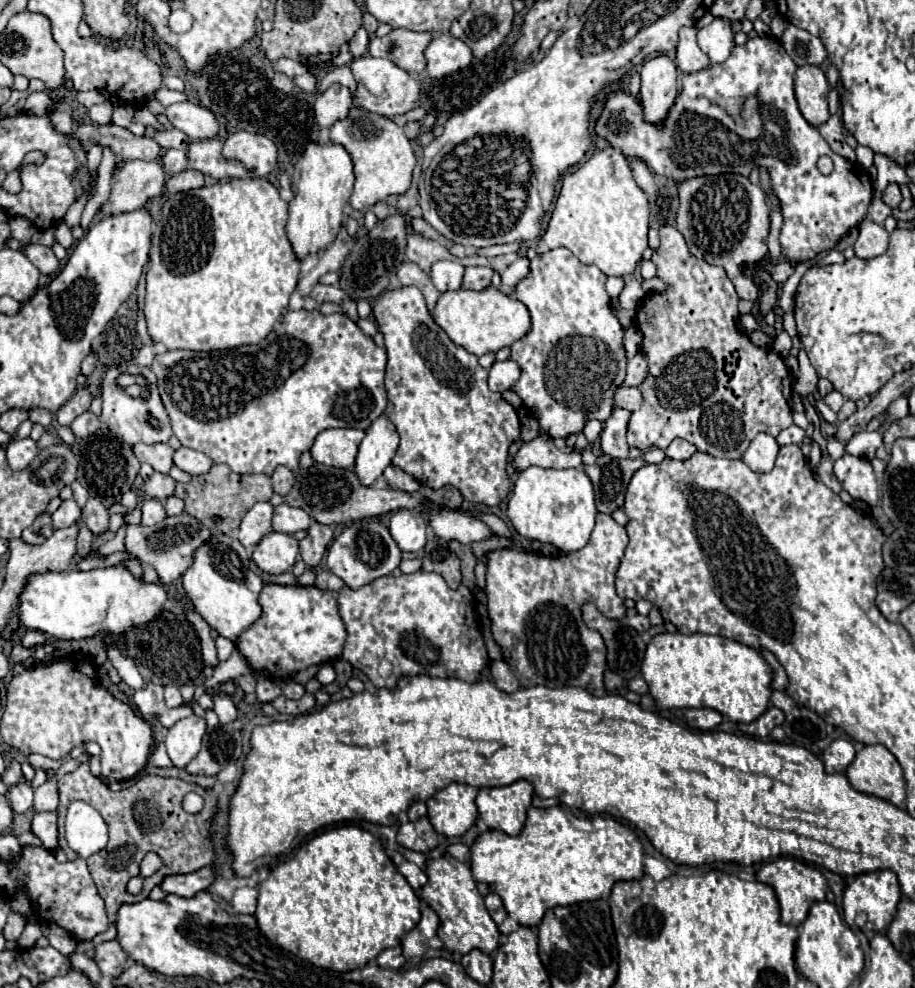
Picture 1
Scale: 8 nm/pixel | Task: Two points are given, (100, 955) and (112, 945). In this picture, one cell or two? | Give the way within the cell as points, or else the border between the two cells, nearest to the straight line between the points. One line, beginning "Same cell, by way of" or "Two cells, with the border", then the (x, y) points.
Same cell, by way of (106, 950)

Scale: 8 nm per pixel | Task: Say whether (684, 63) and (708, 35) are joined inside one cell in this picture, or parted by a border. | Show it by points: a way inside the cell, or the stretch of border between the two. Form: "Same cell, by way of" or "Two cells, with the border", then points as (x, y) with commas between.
Two cells, with the border (697, 29), (696, 37), (699, 48), (701, 48), (701, 50), (703, 50), (703, 52), (707, 54), (710, 63)

